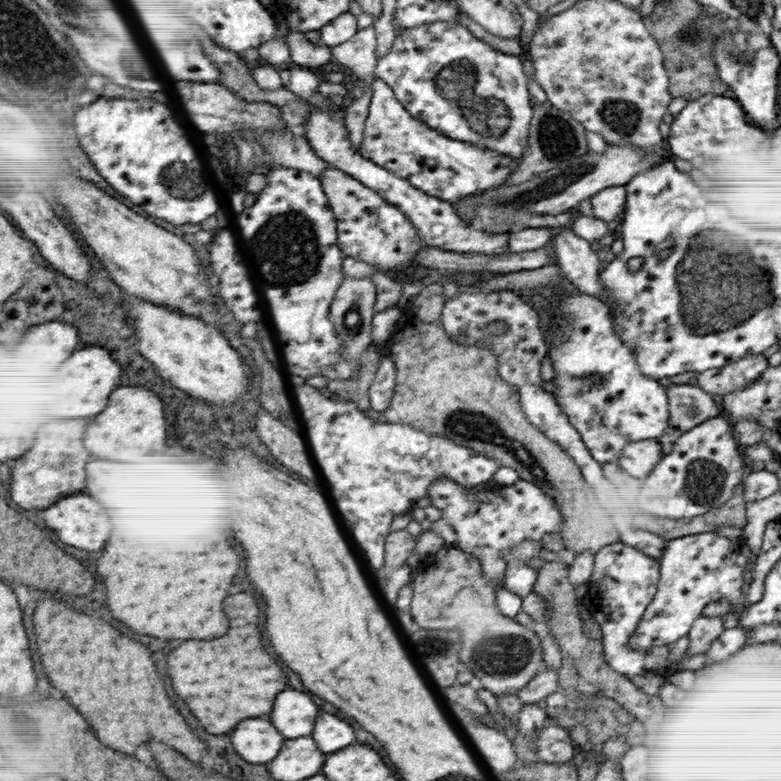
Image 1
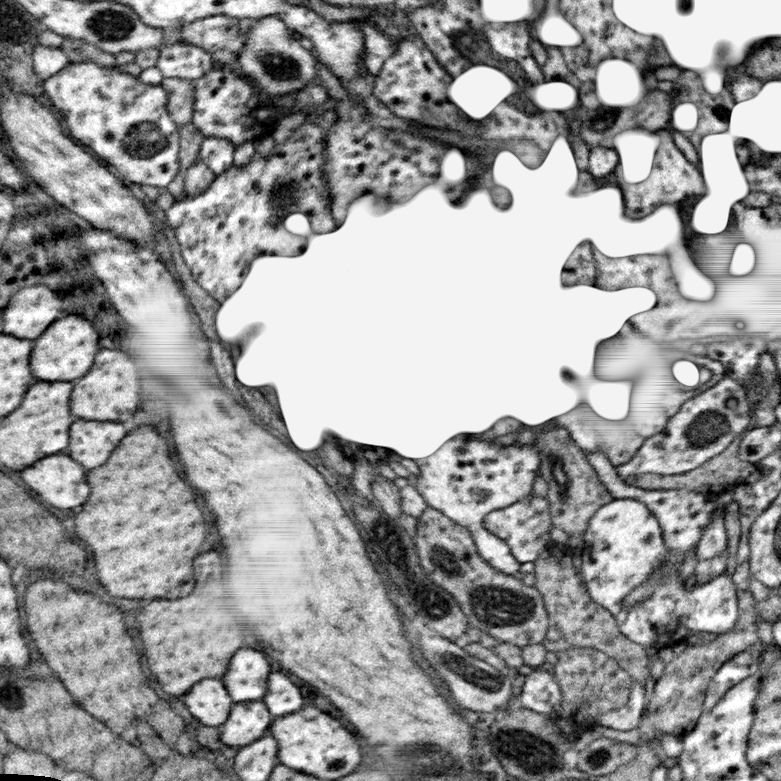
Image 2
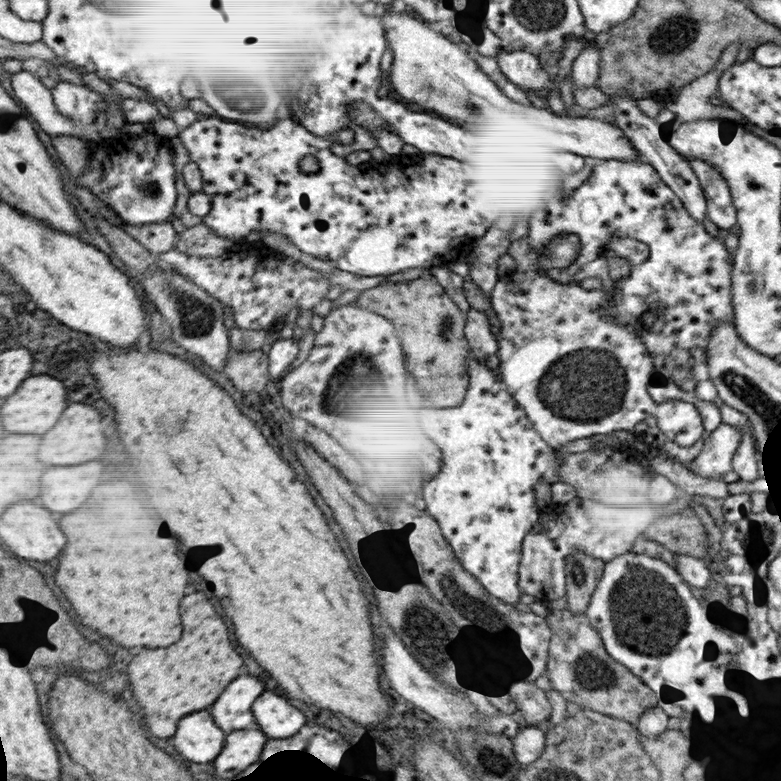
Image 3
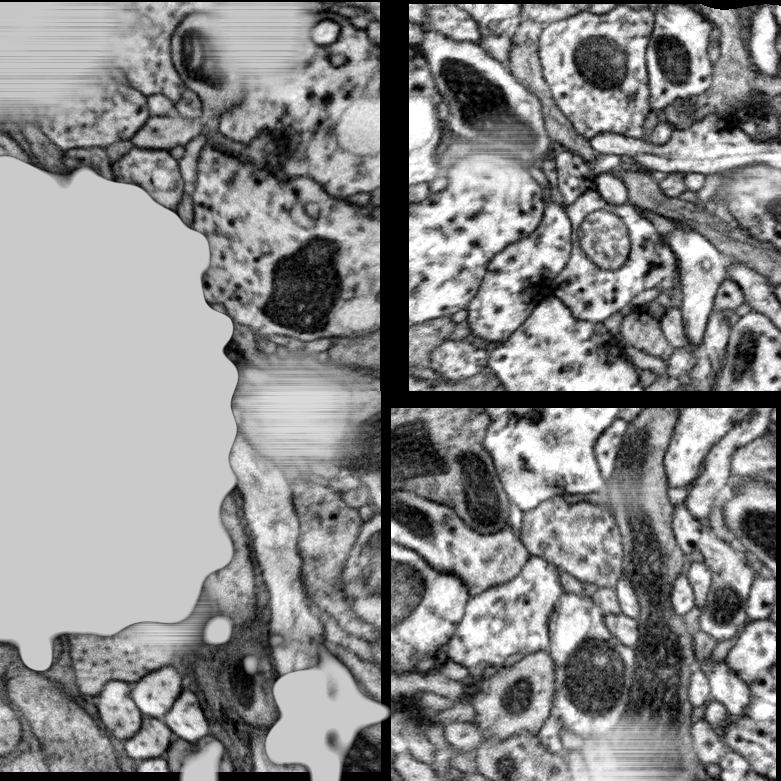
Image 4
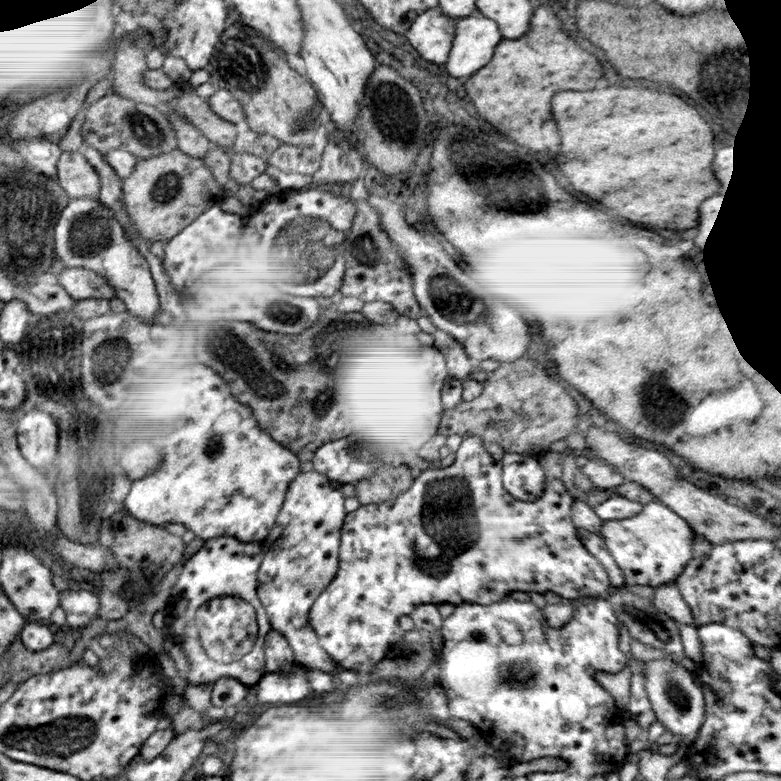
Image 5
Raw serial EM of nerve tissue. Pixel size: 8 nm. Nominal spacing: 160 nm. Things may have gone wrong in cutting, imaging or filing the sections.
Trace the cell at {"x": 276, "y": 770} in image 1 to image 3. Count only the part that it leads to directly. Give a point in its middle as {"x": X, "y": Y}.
{"x": 242, "y": 750}

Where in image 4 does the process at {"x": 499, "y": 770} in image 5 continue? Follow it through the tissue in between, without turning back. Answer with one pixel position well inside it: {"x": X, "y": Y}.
{"x": 447, "y": 19}

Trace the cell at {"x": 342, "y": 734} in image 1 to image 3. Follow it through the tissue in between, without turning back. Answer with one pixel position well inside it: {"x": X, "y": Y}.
{"x": 280, "y": 720}

